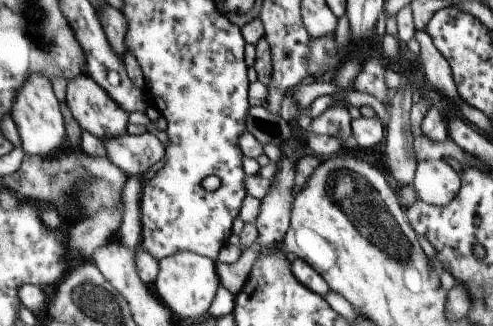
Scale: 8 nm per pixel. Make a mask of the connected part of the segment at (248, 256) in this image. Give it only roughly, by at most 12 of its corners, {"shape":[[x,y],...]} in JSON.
{"shape":[[258,243],[232,264],[214,262],[219,286],[236,294],[258,254]]}

